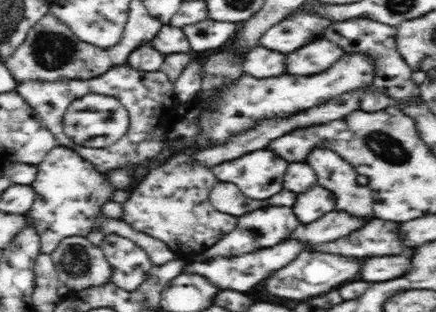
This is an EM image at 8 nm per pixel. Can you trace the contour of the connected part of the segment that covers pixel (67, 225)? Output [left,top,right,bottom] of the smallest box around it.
[29,145,177,266]

